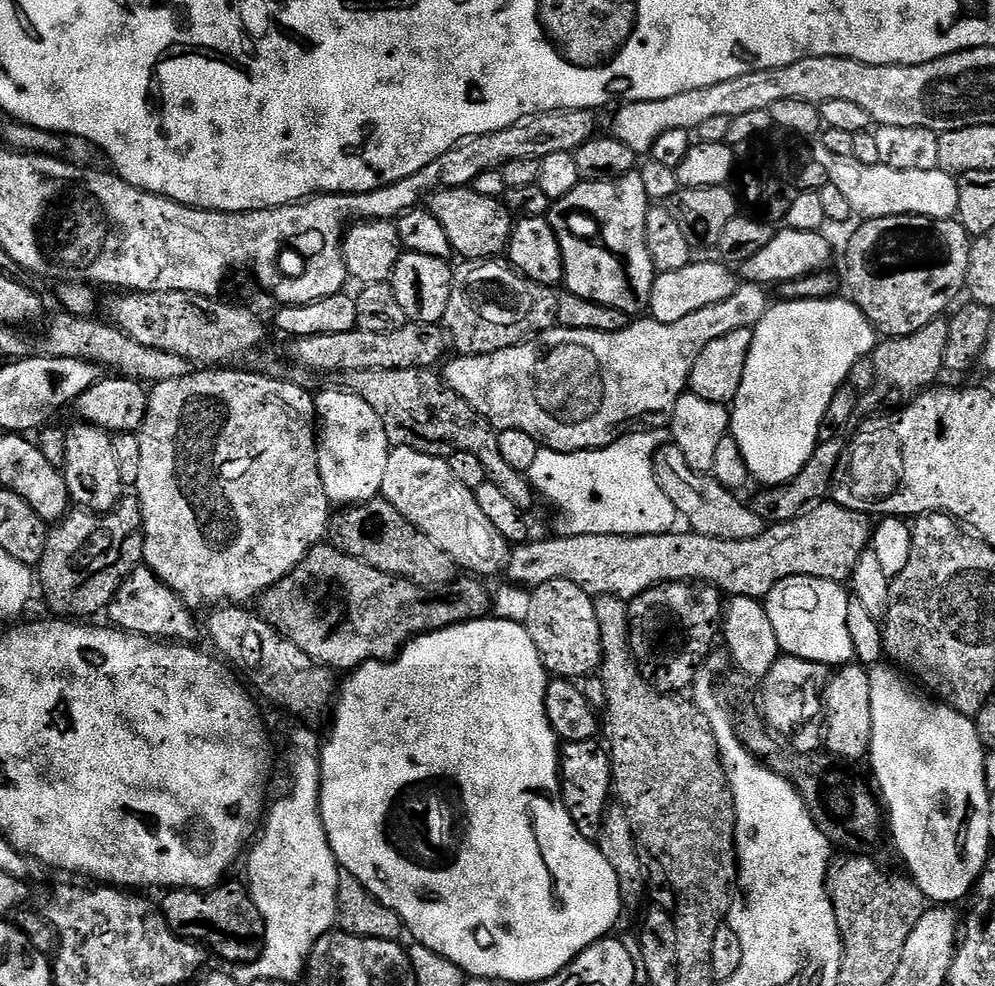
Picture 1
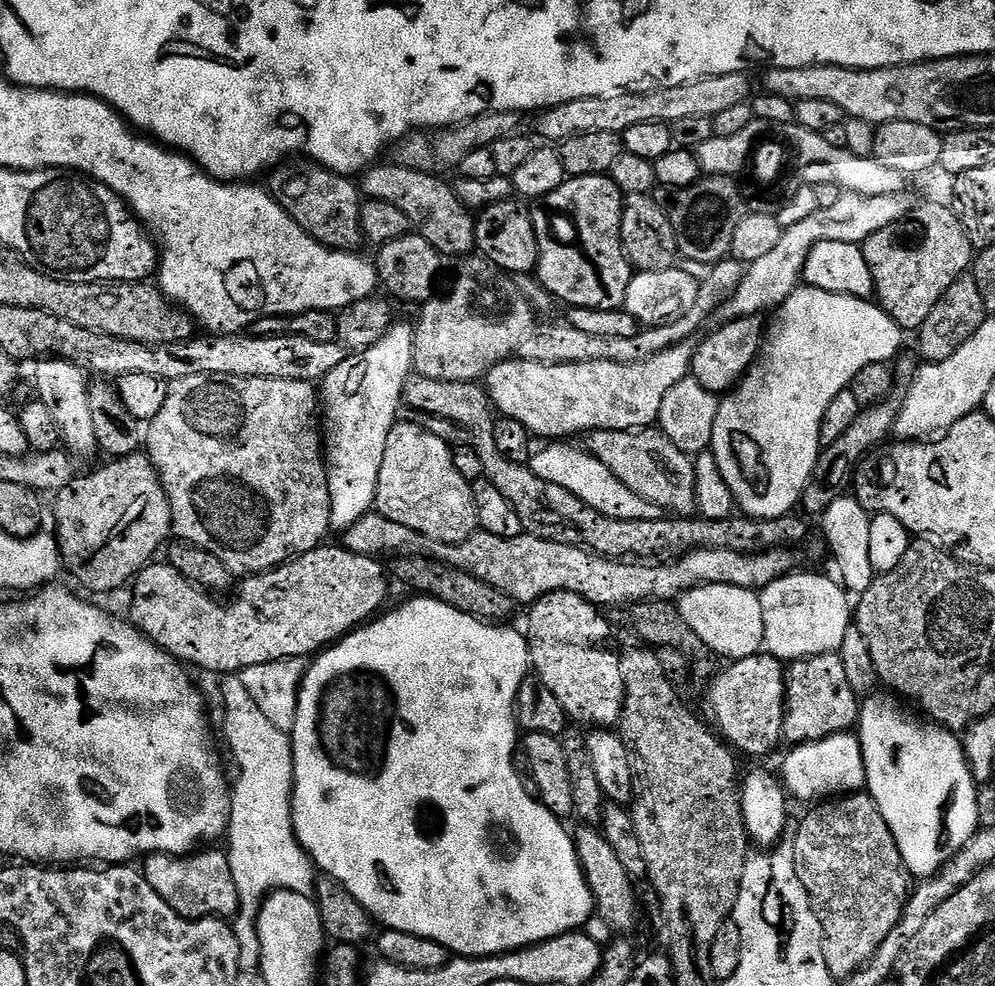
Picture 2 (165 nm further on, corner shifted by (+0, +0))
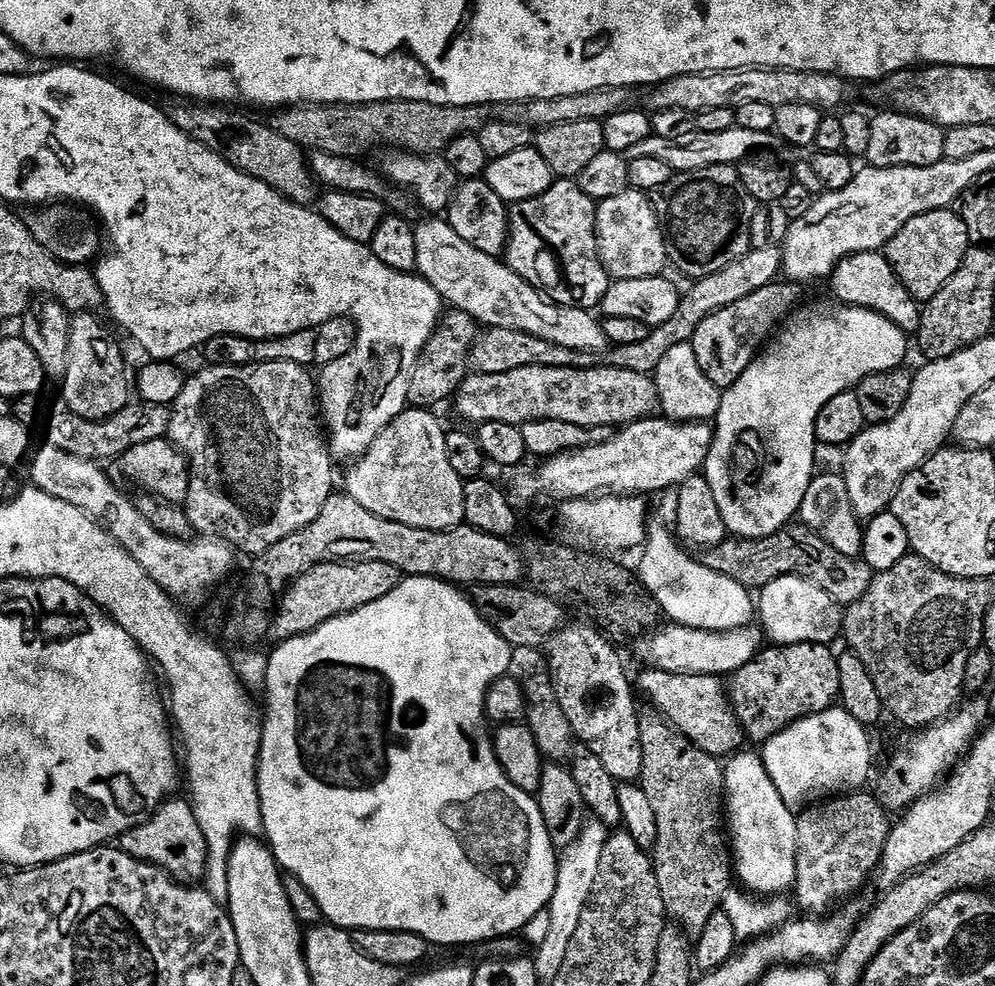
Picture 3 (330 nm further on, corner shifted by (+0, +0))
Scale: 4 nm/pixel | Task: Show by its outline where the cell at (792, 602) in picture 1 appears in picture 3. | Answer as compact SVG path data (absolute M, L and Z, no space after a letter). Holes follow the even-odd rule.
M783 576L758 592L758 620L773 645L827 644L842 632L842 608L826 590L800 576Z

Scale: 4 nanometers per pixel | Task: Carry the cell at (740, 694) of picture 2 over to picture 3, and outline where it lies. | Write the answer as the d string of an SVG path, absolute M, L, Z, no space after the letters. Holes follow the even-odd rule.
M649 668L641 671L638 692L649 700L651 707L659 712L676 731L681 732L694 746L706 750L717 758L728 758L741 751L746 737L728 701L726 684L718 676L698 674L670 674L666 670Z

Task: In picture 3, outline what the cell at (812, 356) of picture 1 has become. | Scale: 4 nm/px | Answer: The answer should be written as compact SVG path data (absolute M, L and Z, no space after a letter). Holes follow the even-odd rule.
M816 304L813 308L797 308L771 337L762 354L744 371L742 378L738 378L732 388L723 389L720 409L714 421L710 454L702 475L710 482L722 522L726 522L733 537L741 540L766 538L793 523L817 471L816 419L822 406L826 406L834 394L855 389L867 376L894 370L905 363L909 337L901 328L894 326L894 322L882 314L871 312L869 308L835 307Z

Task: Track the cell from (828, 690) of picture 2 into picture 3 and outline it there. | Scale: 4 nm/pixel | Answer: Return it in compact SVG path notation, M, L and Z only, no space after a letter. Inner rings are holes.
M827 644L768 646L732 673L726 684L728 701L749 741L763 746L794 722L822 714L839 701L838 656L832 650Z

